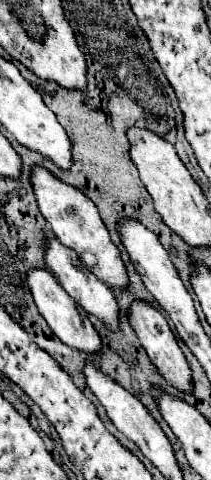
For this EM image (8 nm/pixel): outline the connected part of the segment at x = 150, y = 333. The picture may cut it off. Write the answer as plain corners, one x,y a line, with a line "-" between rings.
134,299
132,307
128,309
128,319
130,319
130,327
134,329
136,337
140,339
140,345
146,349
148,357
152,359
152,363
158,367
158,371
180,391
190,391
192,389
192,379
190,379
190,367
186,363
184,353
178,347
178,341
172,333
172,329
168,327
164,315
152,307
148,301
144,299

